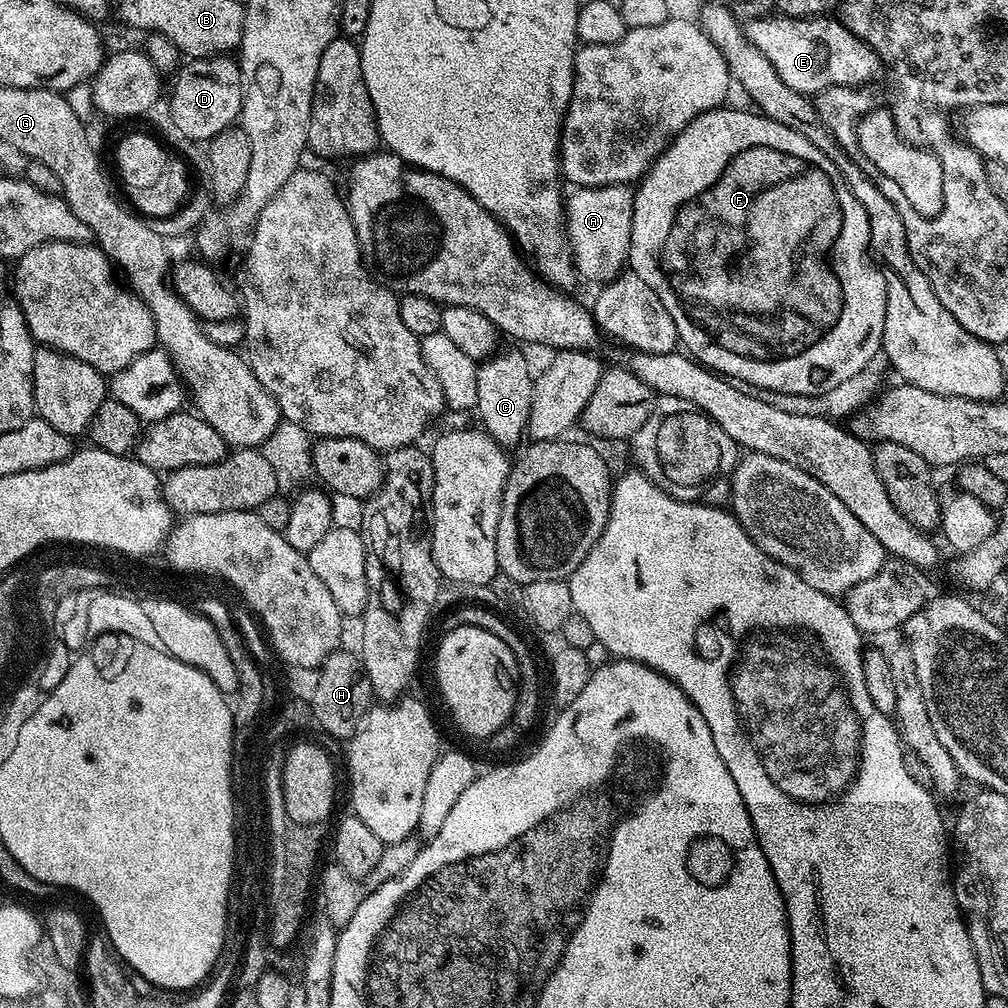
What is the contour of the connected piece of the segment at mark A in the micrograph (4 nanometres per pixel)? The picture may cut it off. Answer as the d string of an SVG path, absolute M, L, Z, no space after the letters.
M607 184L597 188L569 191L564 208L564 223L577 273L603 286L625 271L630 250L630 232L634 218L635 191L626 184Z

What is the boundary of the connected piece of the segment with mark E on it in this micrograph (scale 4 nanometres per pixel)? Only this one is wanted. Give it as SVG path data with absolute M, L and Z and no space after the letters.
M773 14L747 21L746 35L762 54L766 54L766 58L770 58L770 66L778 70L778 76L790 86L790 90L819 94L834 86L868 86L864 84L882 72L880 55L836 18Z

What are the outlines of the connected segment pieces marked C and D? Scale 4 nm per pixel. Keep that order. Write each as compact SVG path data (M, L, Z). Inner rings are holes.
M502 350L479 363L476 377L478 398L475 411L480 416L481 427L500 445L511 448L527 433L530 403L533 401L533 371L520 351Z
M228 54L192 58L187 63L175 73L168 112L172 115L173 126L186 139L207 142L222 134L222 130L233 127L240 119L244 97L240 65Z

